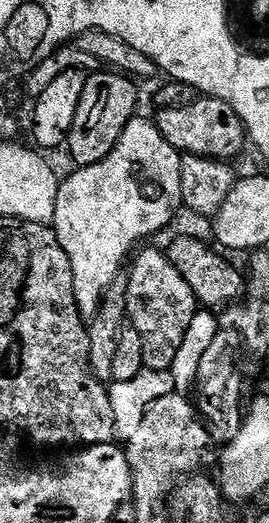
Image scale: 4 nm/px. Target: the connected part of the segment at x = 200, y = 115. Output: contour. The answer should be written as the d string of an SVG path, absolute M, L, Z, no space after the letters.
M199 97L191 105L175 109L161 109L156 112L155 122L159 133L176 151L184 155L198 155L201 158L233 161L244 147L247 147L247 132L239 113L227 105L227 101Z

